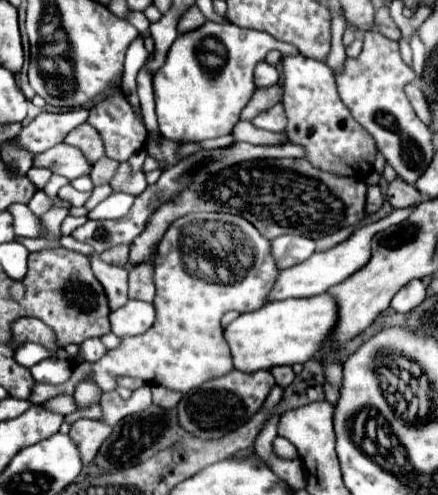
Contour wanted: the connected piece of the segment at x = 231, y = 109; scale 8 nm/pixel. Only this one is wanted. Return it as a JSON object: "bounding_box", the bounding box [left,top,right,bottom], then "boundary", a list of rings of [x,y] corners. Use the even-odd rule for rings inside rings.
{"bounding_box":[153,22,299,144],"boundary":[[[209,22],[199,30],[177,36],[177,40],[173,42],[167,54],[165,66],[155,74],[153,80],[157,120],[163,138],[173,140],[177,144],[185,144],[185,142],[203,142],[209,138],[231,134],[233,126],[239,122],[239,112],[247,106],[247,102],[255,92],[253,68],[271,50],[279,50],[282,55],[299,53],[293,45],[275,40],[267,32],[239,28],[231,22],[225,24]],[[205,38],[219,40],[227,50],[225,66],[217,72],[203,70],[197,58],[197,46]]]}

